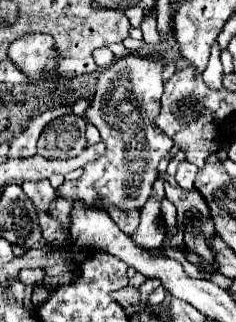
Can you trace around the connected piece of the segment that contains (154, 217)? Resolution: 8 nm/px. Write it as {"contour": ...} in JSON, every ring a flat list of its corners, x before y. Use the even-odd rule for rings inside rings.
{"contour":[[158,177,154,181,150,199,146,201,146,205,140,211,140,225,130,235,136,241,136,245,140,245,142,249,156,249,164,241,166,231,162,231,162,229,166,229,166,227,160,227,160,225,164,225,164,217,160,211,162,199,164,199,164,177]]}

